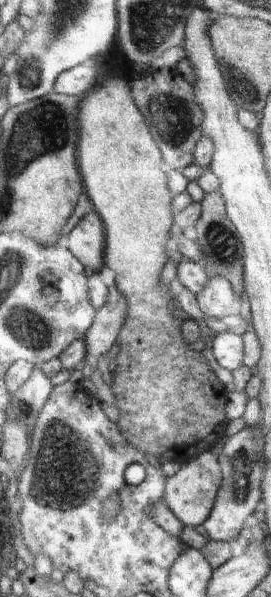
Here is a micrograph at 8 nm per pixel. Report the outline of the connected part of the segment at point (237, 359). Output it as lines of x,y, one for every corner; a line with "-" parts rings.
235,332
217,333
212,339
212,352
218,364
233,371
243,364
243,336

